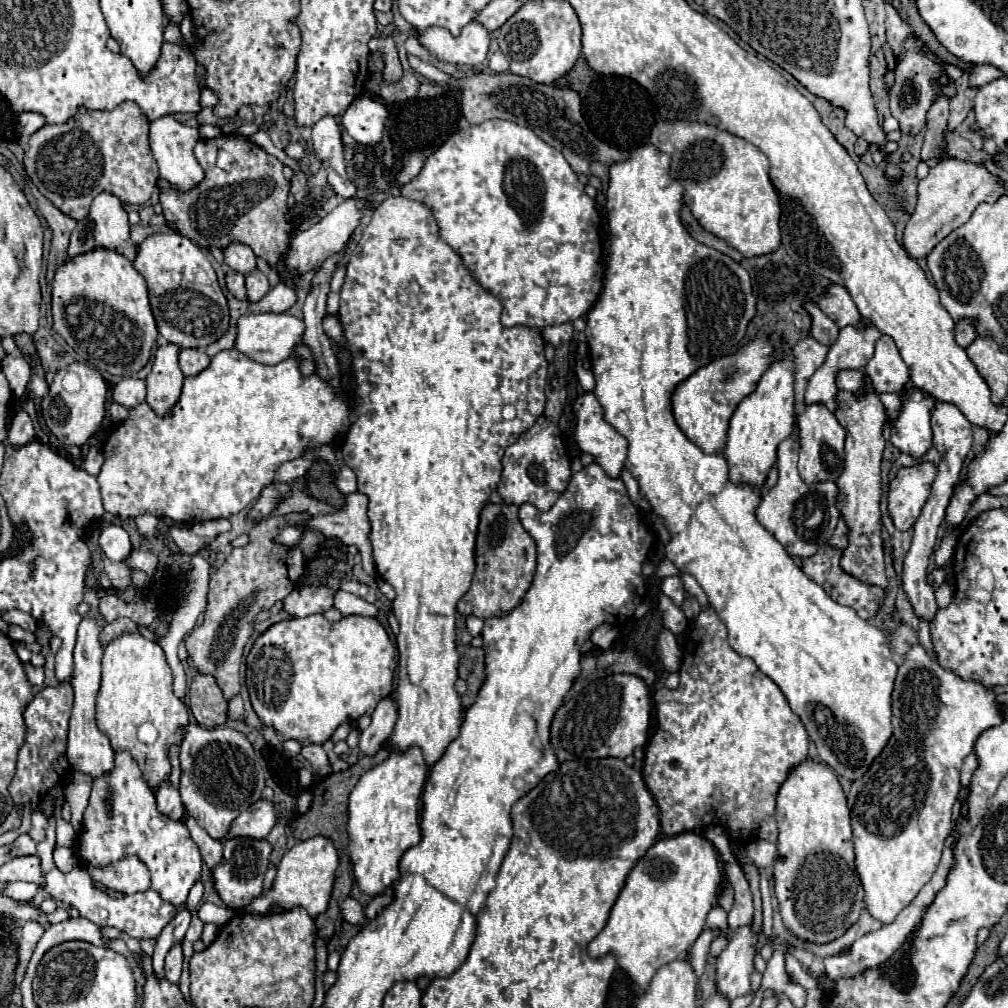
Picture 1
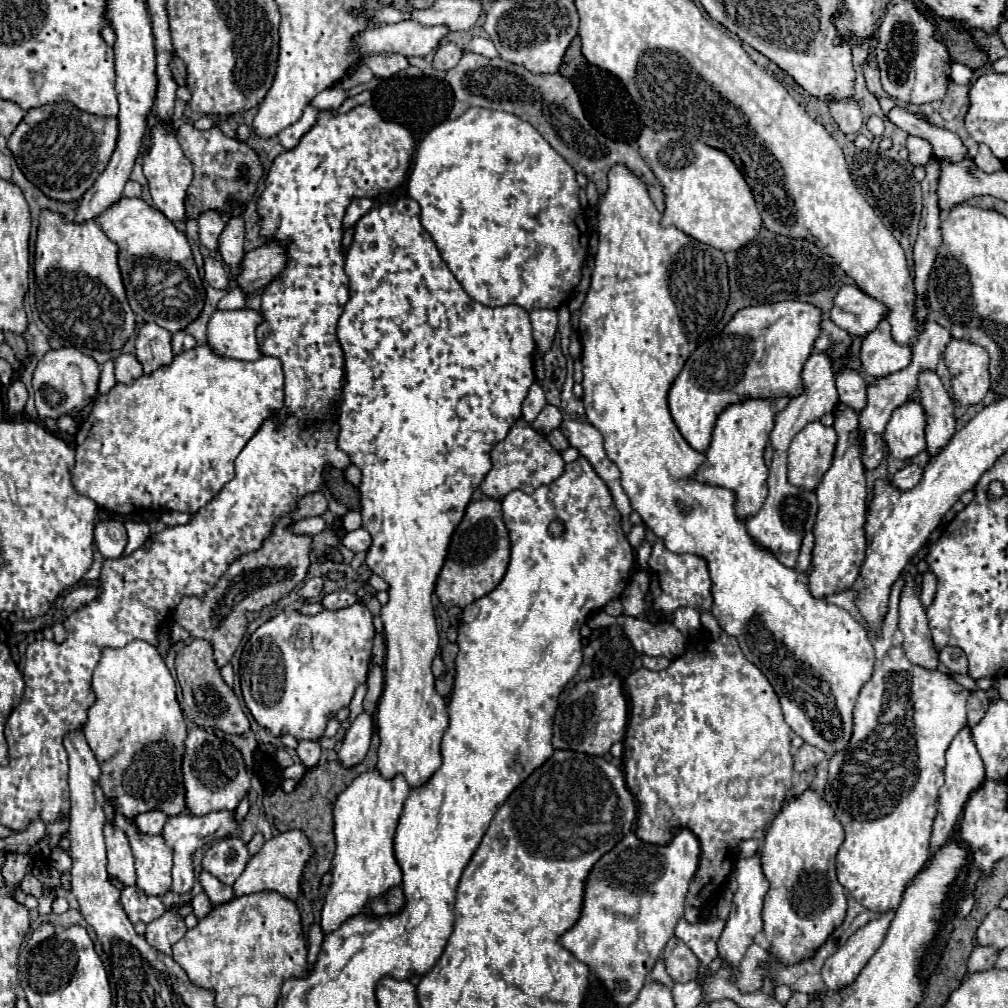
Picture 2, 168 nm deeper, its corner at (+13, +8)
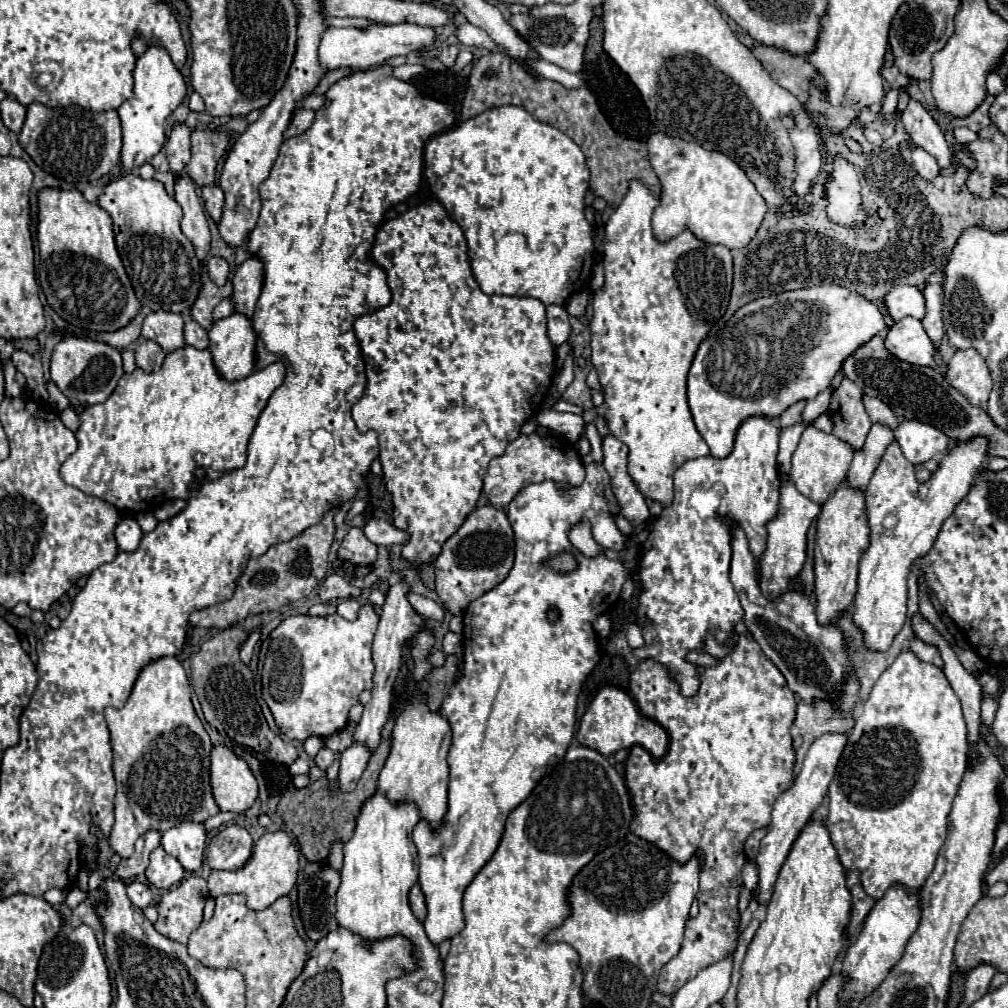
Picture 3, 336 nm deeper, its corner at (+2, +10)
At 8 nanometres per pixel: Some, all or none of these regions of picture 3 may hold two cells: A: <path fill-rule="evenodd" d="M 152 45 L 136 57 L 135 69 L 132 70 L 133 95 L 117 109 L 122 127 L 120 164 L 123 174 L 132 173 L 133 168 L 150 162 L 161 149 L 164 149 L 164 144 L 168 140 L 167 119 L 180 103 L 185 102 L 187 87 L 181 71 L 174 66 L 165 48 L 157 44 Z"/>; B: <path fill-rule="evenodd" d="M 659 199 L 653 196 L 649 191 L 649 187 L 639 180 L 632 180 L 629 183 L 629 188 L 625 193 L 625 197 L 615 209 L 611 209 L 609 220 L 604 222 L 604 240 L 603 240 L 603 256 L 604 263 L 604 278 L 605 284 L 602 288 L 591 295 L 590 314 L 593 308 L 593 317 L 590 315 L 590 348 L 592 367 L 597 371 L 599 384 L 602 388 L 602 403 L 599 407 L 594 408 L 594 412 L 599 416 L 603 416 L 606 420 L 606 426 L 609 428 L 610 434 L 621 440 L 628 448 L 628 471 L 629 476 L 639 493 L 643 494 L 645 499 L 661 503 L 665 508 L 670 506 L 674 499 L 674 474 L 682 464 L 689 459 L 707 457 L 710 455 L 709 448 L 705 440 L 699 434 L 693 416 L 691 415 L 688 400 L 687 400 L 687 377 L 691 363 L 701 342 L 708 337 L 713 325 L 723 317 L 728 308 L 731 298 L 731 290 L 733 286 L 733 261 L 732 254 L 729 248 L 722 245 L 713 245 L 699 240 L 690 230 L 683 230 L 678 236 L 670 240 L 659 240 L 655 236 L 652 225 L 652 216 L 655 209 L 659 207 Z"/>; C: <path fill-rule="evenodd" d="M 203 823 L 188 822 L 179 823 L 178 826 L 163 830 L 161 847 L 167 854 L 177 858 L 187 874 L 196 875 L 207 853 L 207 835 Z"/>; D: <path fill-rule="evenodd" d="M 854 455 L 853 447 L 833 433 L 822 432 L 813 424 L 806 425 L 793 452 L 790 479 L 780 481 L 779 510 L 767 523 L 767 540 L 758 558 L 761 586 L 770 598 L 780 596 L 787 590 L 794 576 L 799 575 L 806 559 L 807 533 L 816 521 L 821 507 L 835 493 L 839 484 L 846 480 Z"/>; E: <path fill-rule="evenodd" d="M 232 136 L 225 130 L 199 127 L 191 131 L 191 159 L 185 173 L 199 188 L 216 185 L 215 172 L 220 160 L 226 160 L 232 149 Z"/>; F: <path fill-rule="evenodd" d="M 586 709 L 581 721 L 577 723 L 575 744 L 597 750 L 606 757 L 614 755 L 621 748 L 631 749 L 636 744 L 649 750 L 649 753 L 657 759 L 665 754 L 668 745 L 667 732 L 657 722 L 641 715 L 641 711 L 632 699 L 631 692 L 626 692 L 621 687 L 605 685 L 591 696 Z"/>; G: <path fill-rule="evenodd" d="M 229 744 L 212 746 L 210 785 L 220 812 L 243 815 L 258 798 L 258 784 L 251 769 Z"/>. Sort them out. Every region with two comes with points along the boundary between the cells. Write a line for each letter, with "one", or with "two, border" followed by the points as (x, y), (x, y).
A: one
B: one
C: one
D: two, border (789, 479), (804, 495), (821, 505)
E: one
F: one
G: one

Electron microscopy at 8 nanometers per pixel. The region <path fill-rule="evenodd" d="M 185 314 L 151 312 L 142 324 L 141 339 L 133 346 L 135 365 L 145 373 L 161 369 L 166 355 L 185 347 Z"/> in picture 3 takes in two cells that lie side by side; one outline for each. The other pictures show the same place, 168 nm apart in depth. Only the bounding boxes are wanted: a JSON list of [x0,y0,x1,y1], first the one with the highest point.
[[141,310,185,355],[133,339,166,373]]

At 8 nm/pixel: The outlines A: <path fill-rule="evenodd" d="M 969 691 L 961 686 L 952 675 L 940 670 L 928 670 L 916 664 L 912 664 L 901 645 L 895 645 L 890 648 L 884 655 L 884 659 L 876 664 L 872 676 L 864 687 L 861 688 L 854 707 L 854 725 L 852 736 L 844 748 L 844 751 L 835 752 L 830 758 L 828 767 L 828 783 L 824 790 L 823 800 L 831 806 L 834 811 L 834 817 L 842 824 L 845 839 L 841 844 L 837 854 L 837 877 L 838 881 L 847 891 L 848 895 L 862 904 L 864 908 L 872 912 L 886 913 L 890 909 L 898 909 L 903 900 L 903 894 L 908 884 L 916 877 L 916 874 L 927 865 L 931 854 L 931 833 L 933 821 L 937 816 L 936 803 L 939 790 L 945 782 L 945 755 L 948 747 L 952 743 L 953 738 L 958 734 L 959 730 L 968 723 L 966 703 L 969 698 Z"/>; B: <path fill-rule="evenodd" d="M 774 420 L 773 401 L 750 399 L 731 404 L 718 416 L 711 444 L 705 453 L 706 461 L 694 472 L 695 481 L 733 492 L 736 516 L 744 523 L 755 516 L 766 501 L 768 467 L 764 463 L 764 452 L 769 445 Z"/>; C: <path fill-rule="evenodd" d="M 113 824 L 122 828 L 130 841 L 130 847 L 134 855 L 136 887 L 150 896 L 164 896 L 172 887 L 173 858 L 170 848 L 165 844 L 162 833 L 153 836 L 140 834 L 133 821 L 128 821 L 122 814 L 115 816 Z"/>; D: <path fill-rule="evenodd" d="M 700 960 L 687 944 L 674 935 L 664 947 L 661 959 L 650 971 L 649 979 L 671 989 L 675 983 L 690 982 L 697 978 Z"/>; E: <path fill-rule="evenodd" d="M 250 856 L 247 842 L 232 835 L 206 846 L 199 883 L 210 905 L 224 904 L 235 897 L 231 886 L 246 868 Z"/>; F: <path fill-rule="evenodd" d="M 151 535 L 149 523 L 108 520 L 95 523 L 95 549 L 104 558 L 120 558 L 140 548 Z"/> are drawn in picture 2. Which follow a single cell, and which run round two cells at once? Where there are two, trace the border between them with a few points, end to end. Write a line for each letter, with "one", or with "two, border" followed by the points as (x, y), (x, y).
A: one
B: one
C: one
D: two, border (662, 958), (665, 971), (675, 982)
E: two, border (203, 871), (208, 871), (230, 887)
F: two, border (125, 523), (124, 528), (127, 541), (123, 554)

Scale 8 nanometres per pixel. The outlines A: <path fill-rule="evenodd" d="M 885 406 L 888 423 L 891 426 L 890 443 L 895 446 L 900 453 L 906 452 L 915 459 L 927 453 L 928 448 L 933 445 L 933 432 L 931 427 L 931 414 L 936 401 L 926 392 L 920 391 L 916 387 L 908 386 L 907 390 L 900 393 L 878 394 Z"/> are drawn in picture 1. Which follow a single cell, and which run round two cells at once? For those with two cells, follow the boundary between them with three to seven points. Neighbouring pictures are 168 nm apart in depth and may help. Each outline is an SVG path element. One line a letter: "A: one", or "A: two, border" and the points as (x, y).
A: two, border (901, 394), (899, 396), (900, 409), (896, 417), (888, 419)

